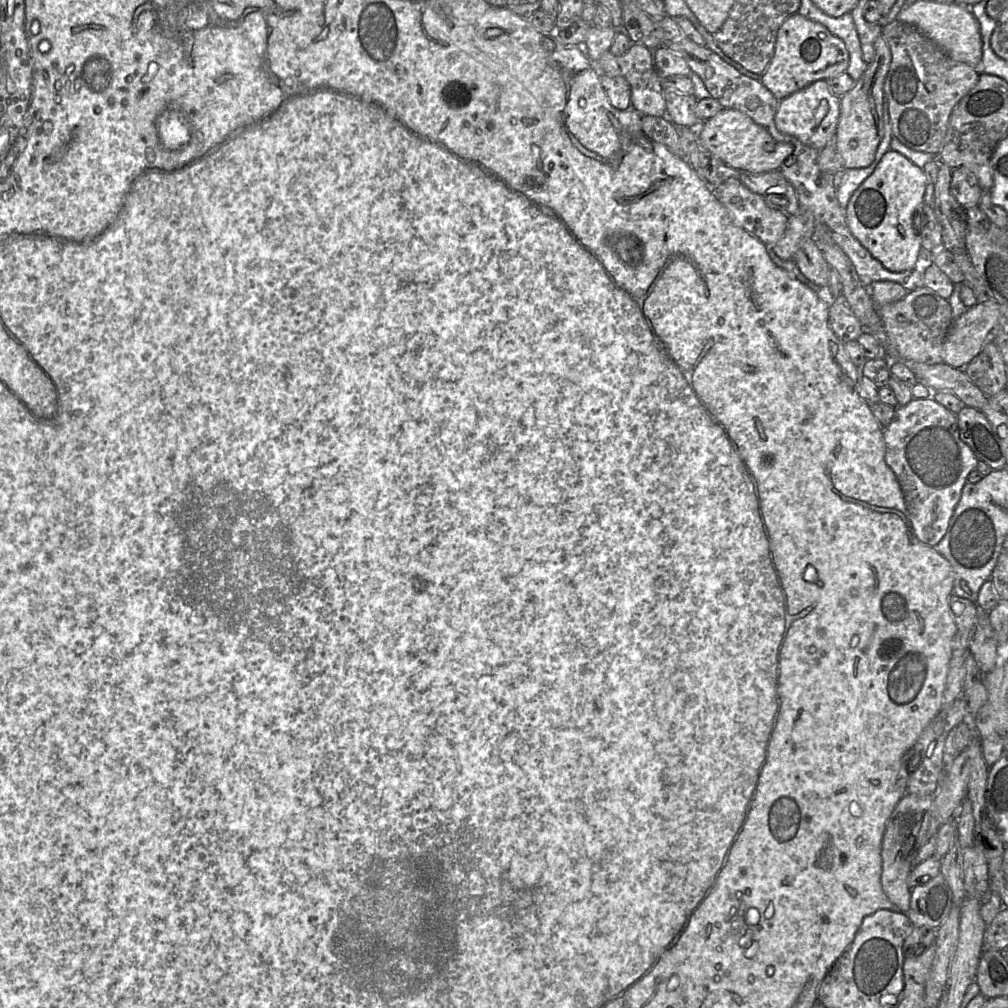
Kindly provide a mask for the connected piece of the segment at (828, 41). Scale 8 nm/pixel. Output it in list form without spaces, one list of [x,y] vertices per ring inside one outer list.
[[[797,12],[787,17],[780,26],[773,57],[766,70],[761,74],[761,82],[777,100],[781,101],[817,80],[827,80],[846,72],[848,65],[849,53],[845,43],[840,38],[832,35],[825,26],[807,19]]]

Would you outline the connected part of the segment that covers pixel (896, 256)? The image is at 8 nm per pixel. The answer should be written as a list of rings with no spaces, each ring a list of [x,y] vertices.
[[[889,149],[873,173],[853,193],[845,209],[852,235],[891,272],[917,265],[922,250],[920,215],[928,178],[922,168],[901,153]]]

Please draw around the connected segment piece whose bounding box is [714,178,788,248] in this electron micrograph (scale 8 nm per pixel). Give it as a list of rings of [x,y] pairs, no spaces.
[[[729,178],[714,189],[735,225],[772,248],[784,235],[788,216],[770,208],[763,196],[750,191],[738,178]]]

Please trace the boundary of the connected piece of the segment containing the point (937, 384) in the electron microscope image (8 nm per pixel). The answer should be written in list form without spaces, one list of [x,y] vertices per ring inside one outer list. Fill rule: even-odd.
[[[901,360],[917,377],[917,382],[926,384],[932,391],[955,394],[966,406],[982,410],[989,397],[976,386],[965,368],[954,368],[946,363],[929,365],[926,363]]]

